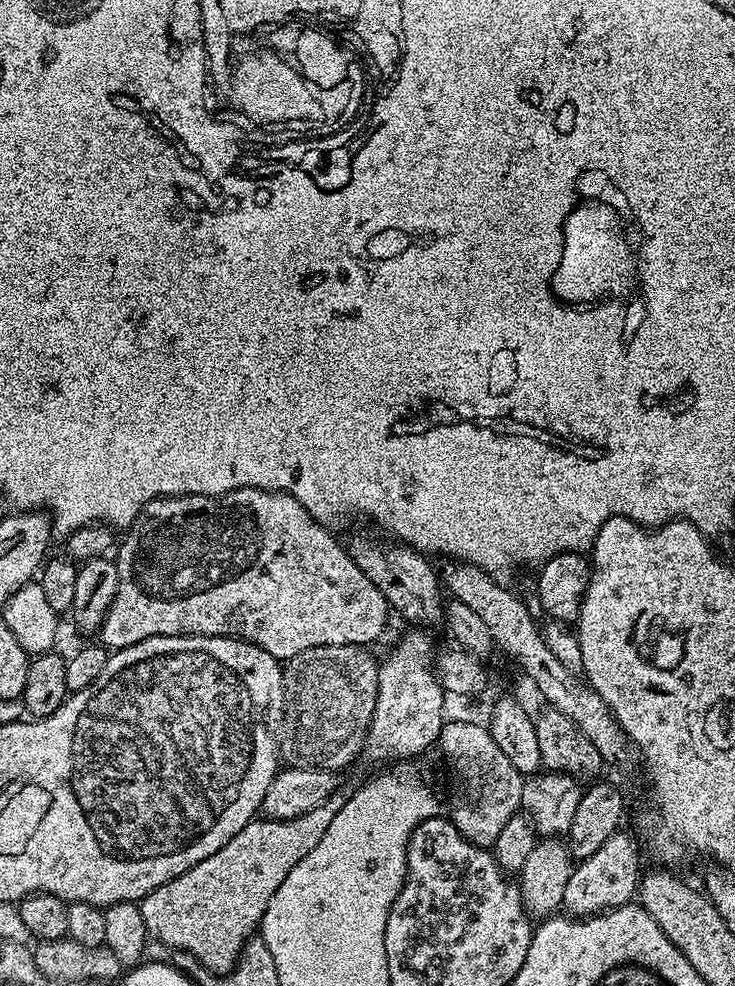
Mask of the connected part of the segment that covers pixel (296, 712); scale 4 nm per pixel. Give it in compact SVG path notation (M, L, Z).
M343 644L342 646L318 646L310 650L302 650L302 654L294 654L282 668L282 700L292 707L292 717L284 724L284 737L278 740L278 756L289 768L323 768L325 770L337 770L344 768L351 762L352 758L361 753L364 747L364 739L368 733L368 727L374 714L374 702L378 696L378 670L380 669L377 657L368 653L367 647L359 644Z

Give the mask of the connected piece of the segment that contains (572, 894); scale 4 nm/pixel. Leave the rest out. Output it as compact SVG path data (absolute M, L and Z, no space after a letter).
M617 830L613 836L606 838L606 842L602 842L602 846L598 846L598 850L594 850L594 854L590 854L590 858L579 861L573 867L562 903L563 911L569 917L599 916L601 912L611 912L613 908L633 903L642 875L640 852L636 849L635 838L624 831Z

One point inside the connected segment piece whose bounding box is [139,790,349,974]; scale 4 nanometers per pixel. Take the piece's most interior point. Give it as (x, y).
(211, 911)

